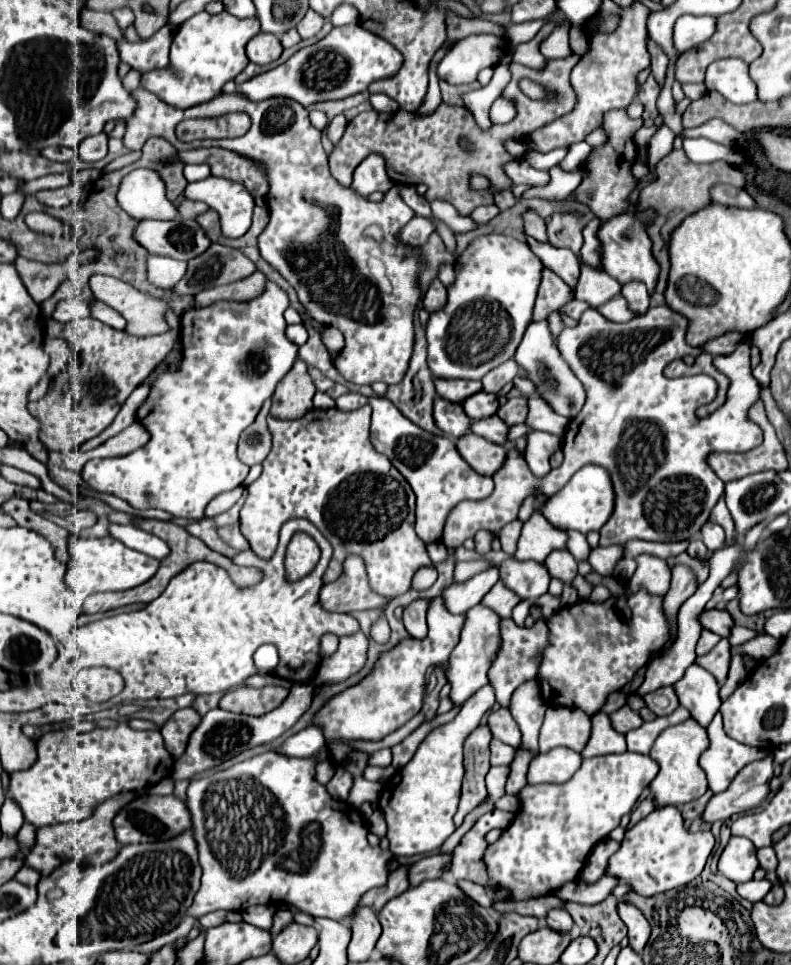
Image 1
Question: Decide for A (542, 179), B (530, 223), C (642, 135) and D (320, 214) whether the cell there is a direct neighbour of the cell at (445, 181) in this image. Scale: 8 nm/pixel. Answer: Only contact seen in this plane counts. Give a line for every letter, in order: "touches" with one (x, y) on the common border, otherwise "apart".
A: touches (506, 174)
B: apart
C: apart
D: touches (331, 174)

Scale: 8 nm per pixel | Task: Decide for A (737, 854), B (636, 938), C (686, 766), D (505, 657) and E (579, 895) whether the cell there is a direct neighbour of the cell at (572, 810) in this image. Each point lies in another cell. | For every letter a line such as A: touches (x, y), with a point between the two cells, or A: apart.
A: apart
B: apart
C: touches (658, 768)
D: apart
E: touches (565, 883)

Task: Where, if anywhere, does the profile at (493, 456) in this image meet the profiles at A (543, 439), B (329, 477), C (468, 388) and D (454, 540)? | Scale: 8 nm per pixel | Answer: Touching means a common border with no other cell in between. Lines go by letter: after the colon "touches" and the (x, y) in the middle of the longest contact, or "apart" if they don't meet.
A: apart
B: apart
C: apart
D: touches (502, 463)

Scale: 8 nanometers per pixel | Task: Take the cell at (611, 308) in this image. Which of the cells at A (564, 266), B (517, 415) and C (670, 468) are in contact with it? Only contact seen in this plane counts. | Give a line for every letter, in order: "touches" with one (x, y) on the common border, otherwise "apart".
A: apart
B: apart
C: touches (611, 320)

